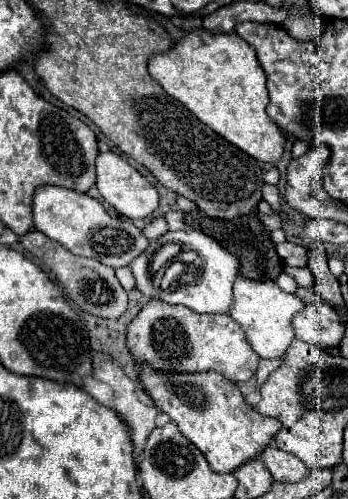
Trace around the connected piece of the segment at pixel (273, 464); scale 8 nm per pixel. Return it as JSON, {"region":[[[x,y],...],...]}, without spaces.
{"region":[[[266,446],[260,458],[272,478],[278,482],[298,482],[308,474],[308,468],[292,452],[284,452],[276,446]]]}

